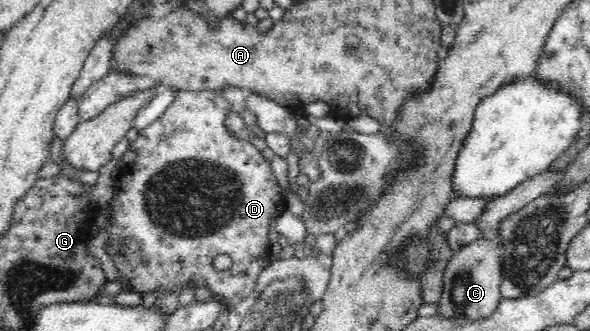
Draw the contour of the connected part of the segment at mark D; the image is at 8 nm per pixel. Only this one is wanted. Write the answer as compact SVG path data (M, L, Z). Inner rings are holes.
M177 90L175 101L168 109L150 126L139 130L138 139L131 144L130 151L136 153L137 158L134 163L127 166L118 178L114 179L115 191L109 202L109 216L112 216L110 226L106 228L107 244L118 241L125 246L123 253L114 253L111 260L118 272L128 278L133 290L144 295L154 290L170 290L170 292L182 292L184 288L206 286L216 300L225 300L228 310L238 304L246 296L250 296L255 289L257 278L262 269L270 264L270 247L267 240L269 230L273 228L273 223L278 215L286 210L286 199L284 199L282 188L278 185L278 180L271 170L271 162L263 156L263 152L257 150L253 144L245 137L235 138L229 134L226 127L226 120L229 113L232 113L232 106L223 97L222 91L216 90ZM218 254L228 254L232 258L232 265L226 270L218 271L212 262Z

